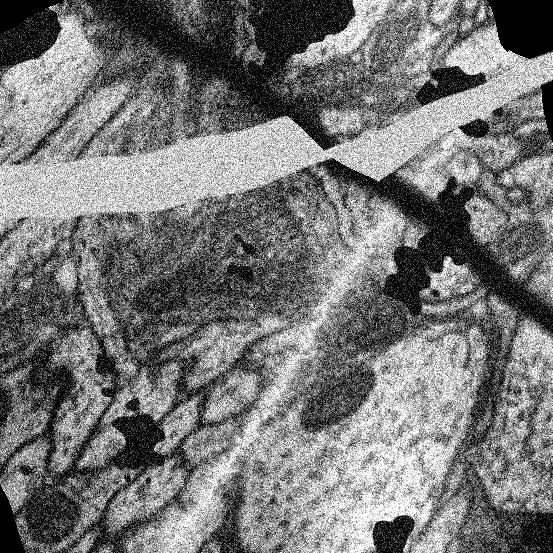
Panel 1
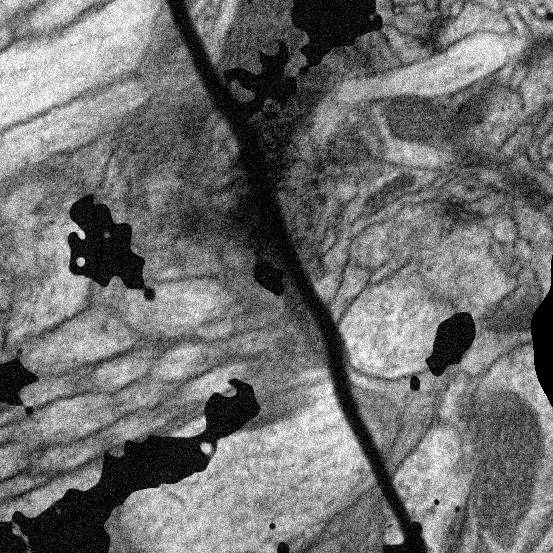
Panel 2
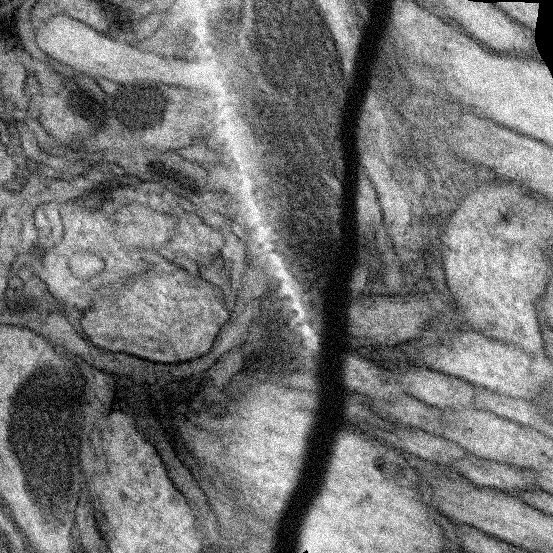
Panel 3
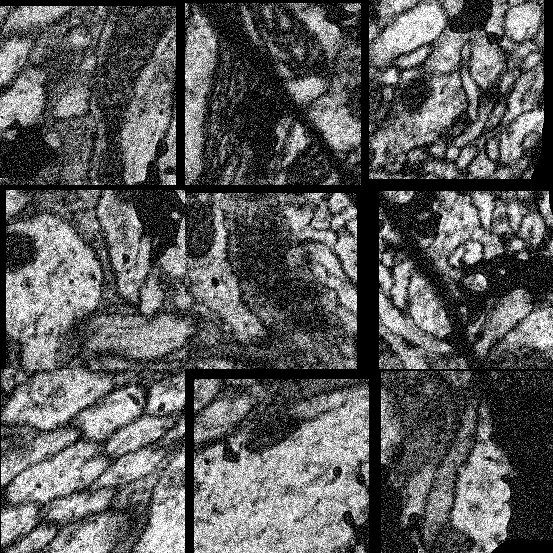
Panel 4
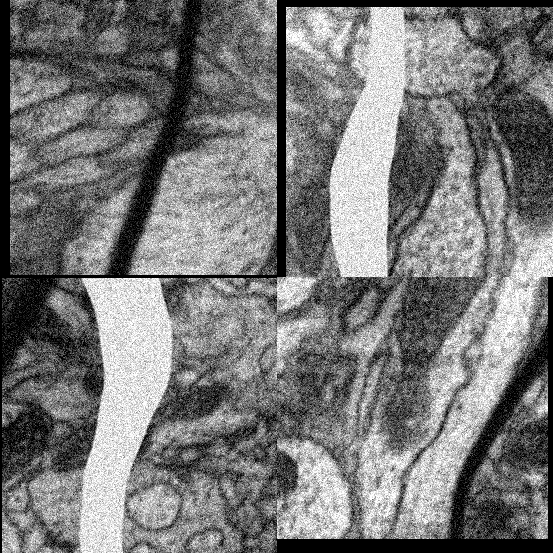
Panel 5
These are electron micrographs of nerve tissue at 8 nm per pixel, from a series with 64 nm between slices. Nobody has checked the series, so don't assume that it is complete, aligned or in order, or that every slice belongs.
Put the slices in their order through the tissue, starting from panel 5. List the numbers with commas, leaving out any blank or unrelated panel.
5, 4, 3, 2, 1

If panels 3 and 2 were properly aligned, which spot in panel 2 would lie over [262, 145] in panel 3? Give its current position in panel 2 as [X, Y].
[297, 135]

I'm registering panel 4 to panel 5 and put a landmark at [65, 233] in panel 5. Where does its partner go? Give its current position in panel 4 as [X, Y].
[124, 531]

